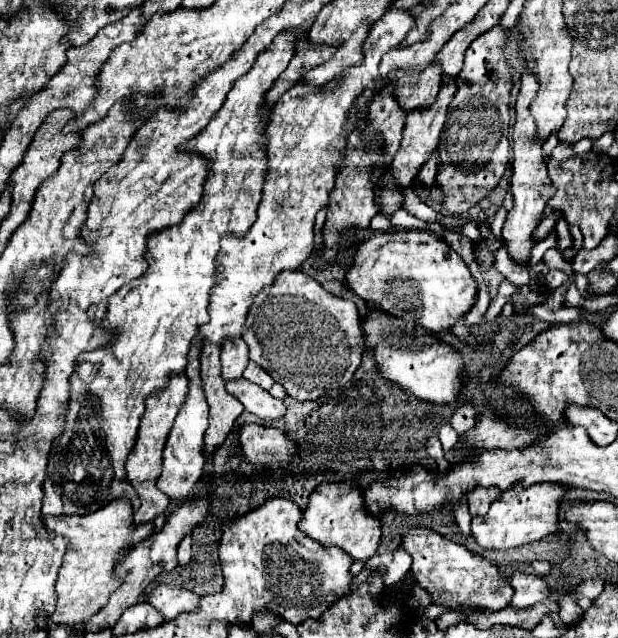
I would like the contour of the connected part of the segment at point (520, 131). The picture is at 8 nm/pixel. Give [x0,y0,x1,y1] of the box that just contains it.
[502,72,556,266]

